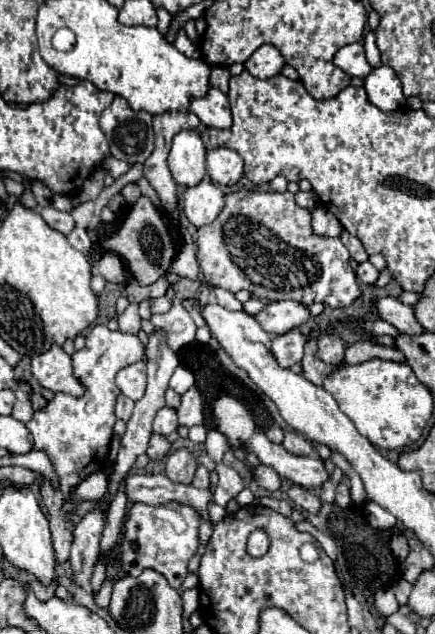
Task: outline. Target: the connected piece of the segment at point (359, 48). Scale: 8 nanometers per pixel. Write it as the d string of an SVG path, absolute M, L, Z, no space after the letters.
M362 42L342 46L334 54L334 66L338 66L348 76L360 76L360 78L366 78L366 74L370 74L370 70L372 70L372 66L368 64L368 60L364 56Z

